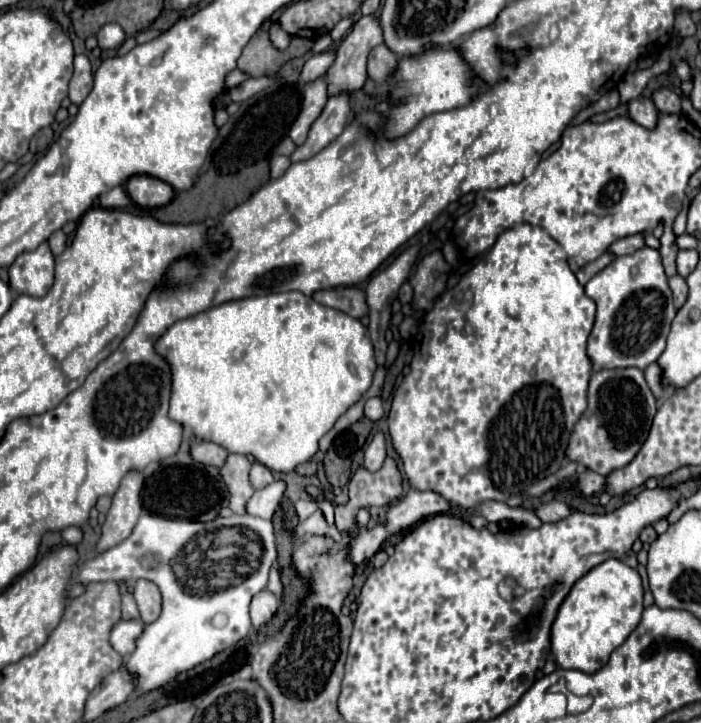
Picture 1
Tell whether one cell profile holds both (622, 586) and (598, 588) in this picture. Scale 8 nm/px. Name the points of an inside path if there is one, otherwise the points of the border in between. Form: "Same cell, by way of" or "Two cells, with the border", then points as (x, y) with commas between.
Same cell, by way of (612, 579)

